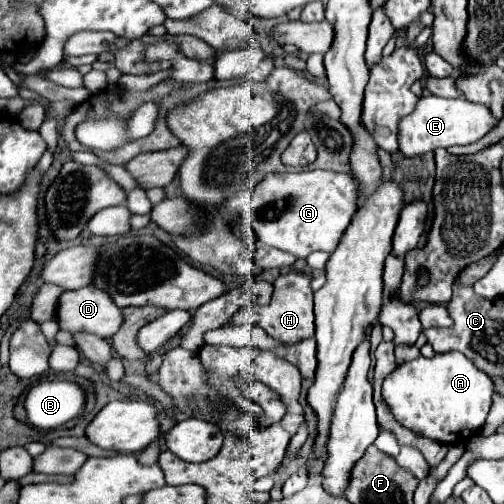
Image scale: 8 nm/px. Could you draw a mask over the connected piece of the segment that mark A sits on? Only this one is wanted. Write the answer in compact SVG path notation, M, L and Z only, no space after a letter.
M448 352L448 354L436 354L432 360L430 358L416 358L412 362L406 362L402 366L398 366L394 372L390 372L382 384L382 398L384 402L390 406L396 422L404 428L408 428L410 432L428 438L428 440L436 440L440 444L452 444L452 442L462 442L470 436L474 436L492 406L492 394L494 394L494 384L492 380L480 372L466 356L460 356L460 352Z

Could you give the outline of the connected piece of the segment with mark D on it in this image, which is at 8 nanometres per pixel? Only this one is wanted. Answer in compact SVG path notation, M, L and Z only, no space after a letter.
M84 286L78 290L68 290L60 296L56 320L60 328L68 332L80 330L102 338L112 338L124 324L124 314L108 292L94 286Z

